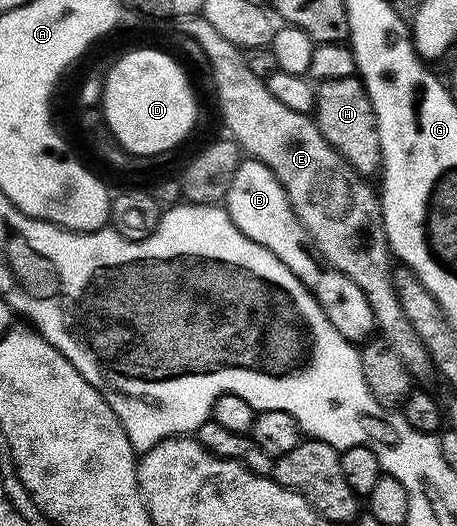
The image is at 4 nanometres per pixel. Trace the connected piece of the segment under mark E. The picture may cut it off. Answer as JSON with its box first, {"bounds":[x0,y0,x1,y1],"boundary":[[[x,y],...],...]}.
{"bounds":[178,17,433,380],"boundary":[[[189,17],[179,20],[178,27],[192,35],[212,70],[220,111],[228,126],[227,134],[251,158],[272,170],[276,180],[284,186],[298,221],[306,233],[310,233],[322,257],[362,289],[366,301],[370,301],[370,313],[374,313],[379,338],[398,353],[413,380],[433,378],[430,353],[426,353],[422,337],[414,333],[406,313],[402,313],[402,301],[398,301],[398,293],[392,284],[394,259],[388,249],[388,238],[384,236],[384,215],[380,212],[377,188],[372,188],[368,184],[371,182],[356,172],[328,143],[312,115],[294,113],[294,109],[286,109],[282,101],[277,101],[270,94],[267,82],[250,73],[250,65],[246,65],[241,48],[230,45],[226,37],[210,26],[210,21]]]}

